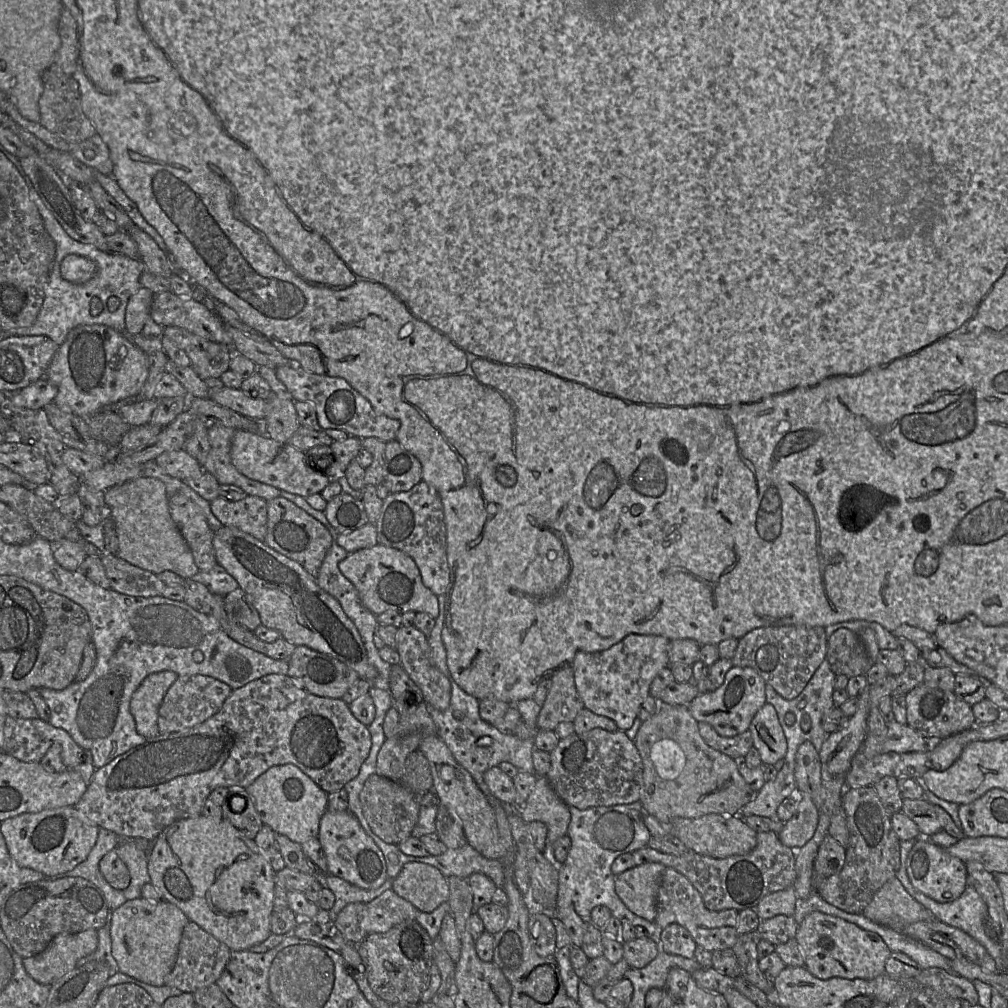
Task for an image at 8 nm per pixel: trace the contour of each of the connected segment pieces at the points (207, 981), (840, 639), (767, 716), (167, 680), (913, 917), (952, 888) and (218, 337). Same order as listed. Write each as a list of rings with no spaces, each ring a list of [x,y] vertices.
[[[189,921],[182,933],[174,968],[166,977],[165,985],[175,987],[183,993],[194,993],[214,984],[228,964],[231,953],[231,949],[226,944],[206,932],[195,922]]]
[[[844,627],[828,637],[826,659],[835,675],[848,678],[866,675],[874,664],[858,634]]]
[[[766,702],[753,717],[748,730],[763,765],[773,766],[784,759],[787,741],[773,705]]]
[[[173,671],[149,674],[132,694],[129,709],[135,719],[137,732],[146,739],[159,735],[158,710],[178,676]]]
[[[896,878],[888,880],[873,896],[863,915],[869,920],[904,934],[904,929],[920,921],[936,919],[915,900]]]
[[[926,837],[915,840],[907,858],[906,868],[912,885],[921,893],[940,903],[955,901],[967,887],[966,864]]]
[[[171,291],[154,294],[150,316],[162,327],[175,326],[209,341],[232,346],[226,324],[205,304]]]

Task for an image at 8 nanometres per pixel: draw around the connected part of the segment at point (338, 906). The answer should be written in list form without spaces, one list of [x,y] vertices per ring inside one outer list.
[[[326,872],[322,873],[319,879],[335,896],[333,907],[325,911],[333,921],[346,905],[370,902],[384,891],[392,889],[392,879],[389,878],[379,888],[373,890],[362,889]]]

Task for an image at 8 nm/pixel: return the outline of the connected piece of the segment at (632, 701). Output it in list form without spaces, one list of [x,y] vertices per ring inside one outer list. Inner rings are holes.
[[[633,633],[604,651],[578,651],[571,667],[584,707],[597,715],[612,719],[619,730],[631,728],[642,703],[650,695],[653,679],[660,670],[669,667],[669,642],[663,636]]]

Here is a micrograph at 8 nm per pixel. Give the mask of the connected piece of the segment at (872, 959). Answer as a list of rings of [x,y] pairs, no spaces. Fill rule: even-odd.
[[[819,911],[808,914],[798,925],[795,936],[805,968],[815,977],[871,980],[885,973],[885,963],[892,951],[876,933],[864,930],[842,918]]]

